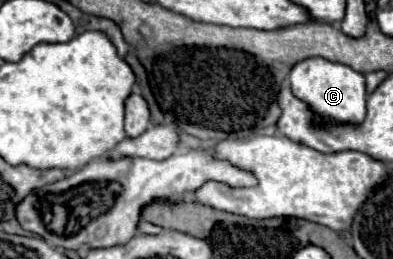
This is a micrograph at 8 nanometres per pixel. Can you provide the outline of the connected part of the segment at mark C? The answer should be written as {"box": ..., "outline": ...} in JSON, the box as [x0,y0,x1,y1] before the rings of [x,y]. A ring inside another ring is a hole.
{"box":[288,57,366,127],"outline":[[[312,57],[296,63],[288,77],[292,93],[304,101],[312,111],[312,121],[318,127],[324,125],[360,125],[366,115],[366,83],[364,75],[348,65],[332,63],[328,59]]]}

